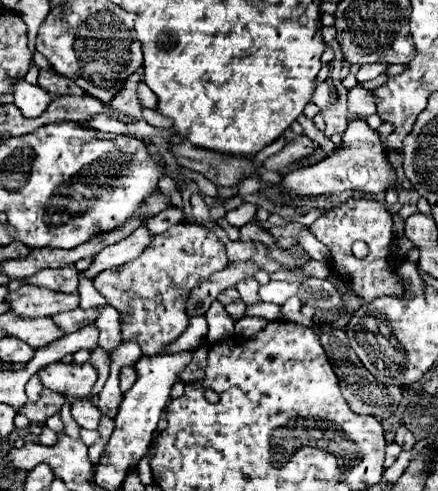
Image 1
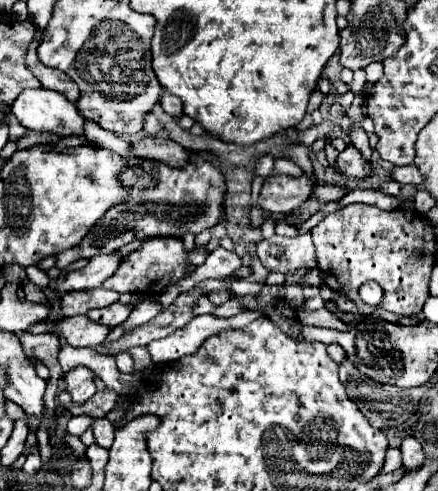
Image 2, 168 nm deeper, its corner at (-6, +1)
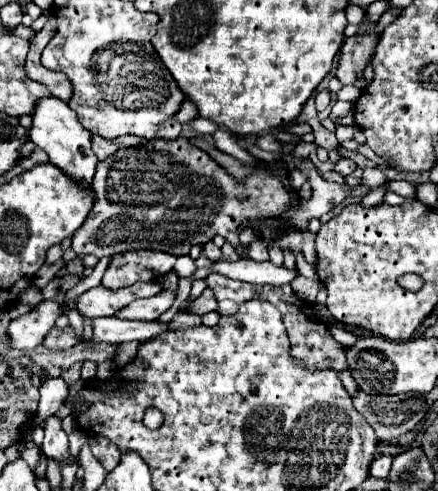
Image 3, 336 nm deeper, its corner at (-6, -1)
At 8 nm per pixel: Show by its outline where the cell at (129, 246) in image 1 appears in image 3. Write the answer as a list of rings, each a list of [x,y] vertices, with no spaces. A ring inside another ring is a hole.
[[[42,300],[28,314],[10,322],[10,338],[18,350],[32,350],[40,346],[42,338],[52,330],[60,316],[56,300]]]

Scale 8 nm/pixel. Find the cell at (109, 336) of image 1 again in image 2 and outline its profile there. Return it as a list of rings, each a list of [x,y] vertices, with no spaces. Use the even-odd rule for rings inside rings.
[[[242,312],[242,314],[236,314],[232,318],[216,318],[212,314],[196,316],[184,328],[172,332],[170,336],[166,336],[162,340],[154,340],[148,346],[148,350],[150,350],[150,356],[156,364],[172,362],[172,360],[178,360],[186,354],[198,352],[200,344],[206,338],[218,334],[220,330],[224,330],[224,328],[244,328],[246,324],[250,324],[252,320],[258,320],[262,316],[264,316],[262,312]]]

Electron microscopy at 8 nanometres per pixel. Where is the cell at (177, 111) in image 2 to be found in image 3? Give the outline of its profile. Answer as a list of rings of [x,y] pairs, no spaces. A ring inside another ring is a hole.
[[[186,98],[186,100],[182,102],[182,106],[180,106],[180,110],[174,114],[174,120],[176,120],[176,122],[180,122],[180,124],[186,124],[186,122],[194,120],[196,116],[198,116],[196,106]]]

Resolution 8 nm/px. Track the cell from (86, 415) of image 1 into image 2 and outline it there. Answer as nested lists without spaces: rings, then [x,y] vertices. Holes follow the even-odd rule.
[[[98,418],[92,424],[92,432],[94,432],[94,442],[106,450],[110,450],[112,442],[114,442],[114,426],[110,420],[106,418]]]

